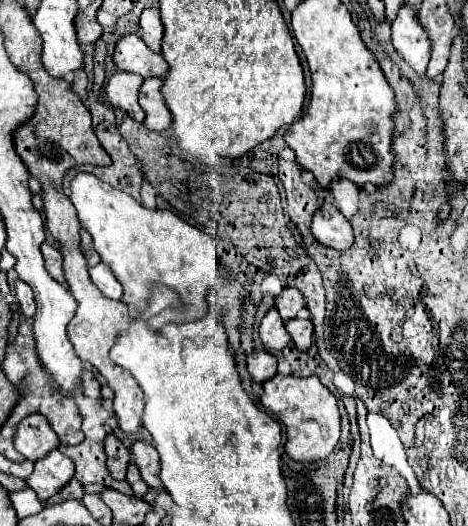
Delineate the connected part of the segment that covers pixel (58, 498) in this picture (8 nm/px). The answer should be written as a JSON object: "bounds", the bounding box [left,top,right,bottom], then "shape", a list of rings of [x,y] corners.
{"bounds":[46,480,84,506],"shape":[[[70,480],[58,494],[54,494],[46,504],[48,506],[54,506],[54,504],[60,504],[60,502],[66,502],[66,500],[82,500],[84,496],[84,490],[82,490],[82,484],[78,480]]]}

